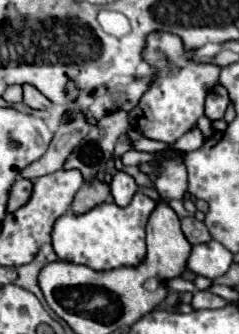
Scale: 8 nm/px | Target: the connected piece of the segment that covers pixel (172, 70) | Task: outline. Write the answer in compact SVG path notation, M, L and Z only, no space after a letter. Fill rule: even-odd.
M151 32L141 56L155 68L155 78L149 90L141 96L139 104L129 112L131 126L137 128L145 138L173 146L185 132L195 128L197 120L203 116L203 102L207 92L217 86L221 68L191 60L183 40L171 32Z

